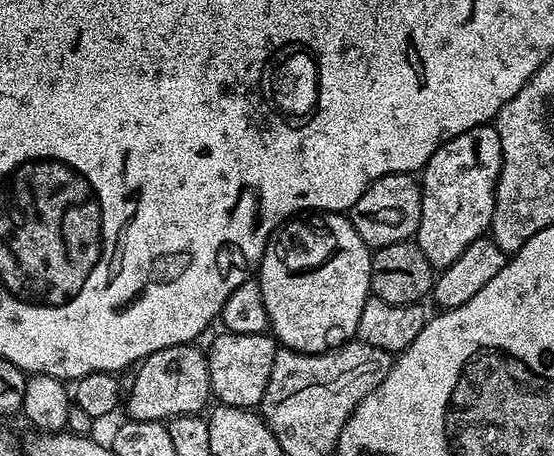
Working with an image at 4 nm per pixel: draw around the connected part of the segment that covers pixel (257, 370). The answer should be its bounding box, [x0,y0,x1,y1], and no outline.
[206,332,277,407]

